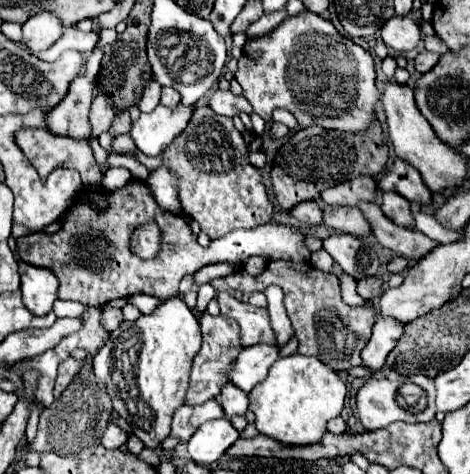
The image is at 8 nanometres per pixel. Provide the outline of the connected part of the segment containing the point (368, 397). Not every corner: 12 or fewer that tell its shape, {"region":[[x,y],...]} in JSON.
{"region":[[415,376],[427,392],[419,414],[395,402],[401,382],[369,378],[357,392],[357,416],[365,430],[435,418],[435,386]]}

